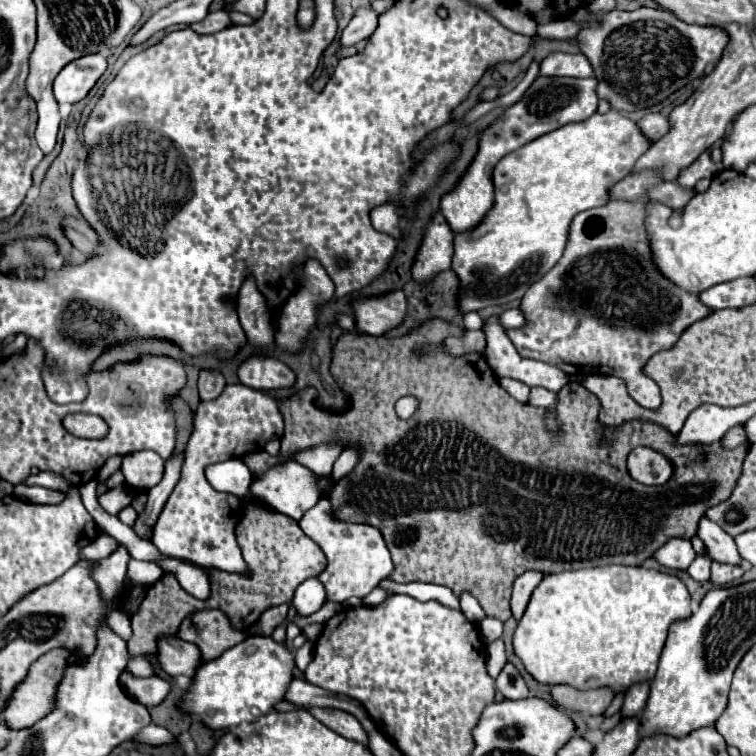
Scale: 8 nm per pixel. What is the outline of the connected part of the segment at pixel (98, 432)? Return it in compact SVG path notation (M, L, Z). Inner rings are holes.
M73 413L67 415L63 419L63 425L67 427L67 431L75 437L91 437L91 439L99 439L107 433L107 423L101 421L95 415L81 415L81 413Z

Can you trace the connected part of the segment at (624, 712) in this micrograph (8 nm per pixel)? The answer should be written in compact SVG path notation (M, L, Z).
M645 683L633 685L625 695L625 701L623 701L623 707L621 707L621 719L637 717L645 707L647 695L649 695L649 685L645 685Z

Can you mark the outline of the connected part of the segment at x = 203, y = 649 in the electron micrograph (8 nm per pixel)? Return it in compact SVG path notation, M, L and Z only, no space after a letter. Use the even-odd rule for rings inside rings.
M207 609L187 615L175 637L199 647L201 661L213 661L223 651L241 643L249 633L231 627L229 617L223 611Z

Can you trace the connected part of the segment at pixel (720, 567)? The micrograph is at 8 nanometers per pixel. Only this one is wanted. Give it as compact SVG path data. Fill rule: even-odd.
M711 563L709 583L713 583L713 585L727 585L727 583L739 579L743 573L745 573L745 567L733 567L733 565L723 565L723 563Z

